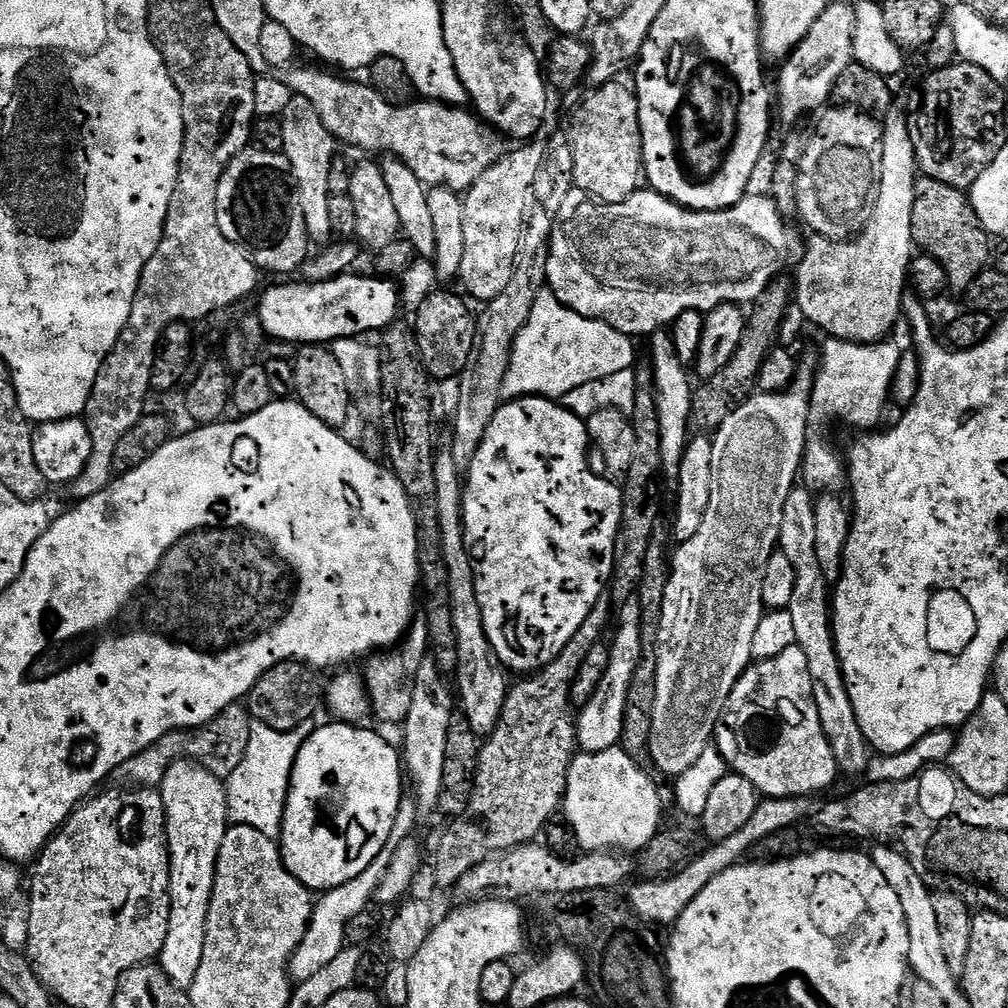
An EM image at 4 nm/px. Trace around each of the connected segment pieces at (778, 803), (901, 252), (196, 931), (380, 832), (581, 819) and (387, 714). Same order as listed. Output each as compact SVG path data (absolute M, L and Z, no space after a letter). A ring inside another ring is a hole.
M799 796L761 799L756 805L754 814L750 814L750 822L746 822L737 832L730 834L730 838L717 840L711 846L705 847L704 853L694 862L690 862L690 866L686 866L682 874L671 876L669 880L645 879L644 884L638 885L633 890L632 896L630 895L632 911L653 926L675 925L676 920L686 910L686 906L690 906L690 902L694 902L694 898L698 898L698 894L702 894L702 890L706 890L706 886L710 886L710 882L714 882L718 874L741 863L751 853L752 847L762 842L762 838L770 838L770 834L778 834L778 830L803 825L803 820L805 823L817 807L815 799Z
M893 110L883 117L882 127L882 178L880 193L874 214L870 222L859 236L837 242L826 240L822 236L813 235L807 241L806 251L794 272L794 304L802 310L805 321L809 325L817 324L829 337L838 340L849 340L855 344L878 344L891 337L892 327L896 319L901 319L902 305L906 295L906 285L910 280L910 269L914 259L912 242L912 211L914 210L914 194L918 169L916 167L916 151L912 141L913 125L910 116L899 110Z
M179 760L166 770L164 781L159 786L159 794L164 803L164 821L168 827L168 892L172 896L170 926L166 942L158 957L159 967L185 990L192 987L194 976L198 974L198 962L202 962L202 946L206 938L206 914L210 910L210 898L214 890L214 874L222 838L230 827L228 818L228 789L221 777L210 774L193 760Z
M343 722L331 723L321 723L316 727L308 736L306 743L298 750L298 758L294 762L294 770L292 771L292 784L288 787L288 801L284 803L284 823L282 825L282 833L284 832L284 840L282 839L284 865L290 870L290 874L294 874L294 878L298 882L302 882L316 894L323 894L329 888L337 888L354 878L358 878L358 874L362 874L362 870L366 870L366 866L370 866L370 862L374 862L374 858L378 858L378 854L382 854L382 850L388 847L394 824L397 818L400 817L400 805L406 799L406 793L404 793L406 772L402 767L402 756L398 748L396 752L395 746L386 737L371 732L368 726L357 726Z
M620 746L601 752L581 751L573 759L562 816L568 819L568 824L584 852L619 850L625 854L636 854L661 831L660 815L664 812L664 804L660 801L660 792L656 789L655 782L631 759L635 760Z
M416 618L412 621L412 627L408 629L408 635L400 641L395 650L381 655L384 656L381 660L367 661L368 669L363 669L362 675L372 702L371 715L377 716L382 723L400 726L407 720L410 704L414 702L414 686L418 678L418 670L429 655L428 644L430 648L430 625L427 619Z

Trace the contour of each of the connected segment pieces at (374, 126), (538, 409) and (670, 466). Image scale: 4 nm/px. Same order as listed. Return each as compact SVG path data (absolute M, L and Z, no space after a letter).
M293 67L286 76L289 90L295 95L306 98L306 102L310 102L314 110L318 110L318 116L322 118L326 130L330 130L332 136L335 136L341 145L357 144L368 152L388 153L399 158L425 186L467 190L474 182L478 182L478 178L482 178L484 171L498 159L496 129L481 120L479 115L469 111L467 107L439 102L419 102L420 104L412 104L409 108L394 106L392 104L395 103L389 102L367 83L355 84L352 80L343 80L340 76L319 72L316 68L295 68Z
M523 396L520 400L501 403L474 458L466 465L466 479L463 481L464 541L474 566L478 602L482 610L486 634L497 654L500 655L500 659L513 673L516 671L524 672L520 674L535 674L552 660L558 659L564 648L578 634L580 627L596 612L596 603L599 602L600 595L606 592L613 577L613 569L618 559L620 523L624 518L624 493L619 483L611 479L603 480L588 469L588 448L590 452L588 425L581 417L566 410L563 403L555 399L546 396Z
M661 330L653 333L648 343L650 343L652 354L650 366L653 370L654 391L659 406L659 432L662 434L664 476L674 482L680 477L680 464L690 439L688 430L690 426L692 427L692 394L694 388L693 385L690 386L690 378L687 374L689 371L677 356L675 342L669 331Z

